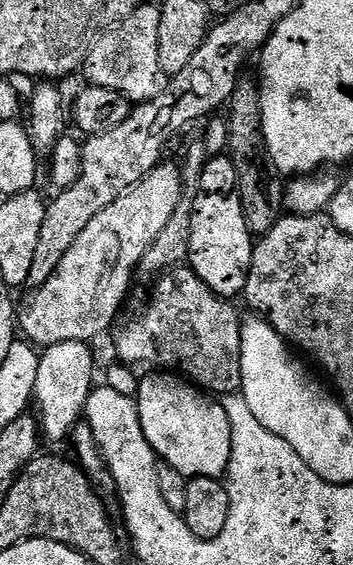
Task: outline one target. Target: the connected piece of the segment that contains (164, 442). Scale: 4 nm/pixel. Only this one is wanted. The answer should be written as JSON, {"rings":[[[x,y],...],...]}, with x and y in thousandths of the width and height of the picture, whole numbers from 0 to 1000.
{"rings":[[[433,657],[425,667],[402,665],[397,669],[399,683],[391,688],[385,699],[385,712],[391,720],[394,742],[402,745],[405,766],[416,773],[416,781],[428,793],[445,800],[448,811],[465,821],[496,827],[496,834],[507,834],[527,848],[544,848],[552,844],[609,844],[618,848],[640,842],[649,814],[654,812],[654,798],[660,796],[660,786],[654,784],[654,749],[649,747],[649,727],[635,715],[623,717],[623,708],[606,706],[589,694],[572,692],[561,683],[538,678],[533,673],[516,671],[510,665],[493,664],[479,657]]]}

